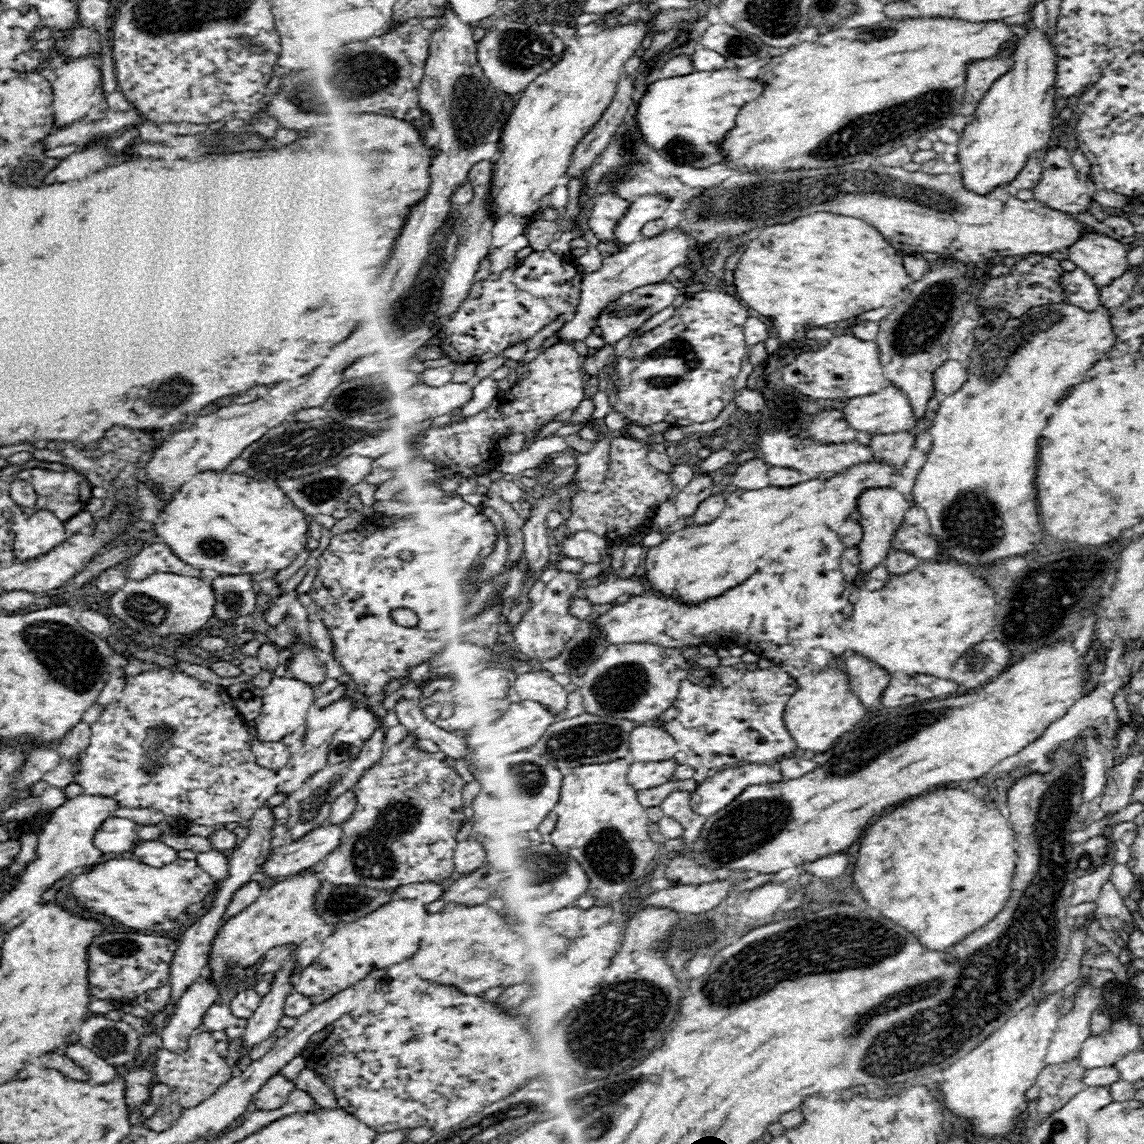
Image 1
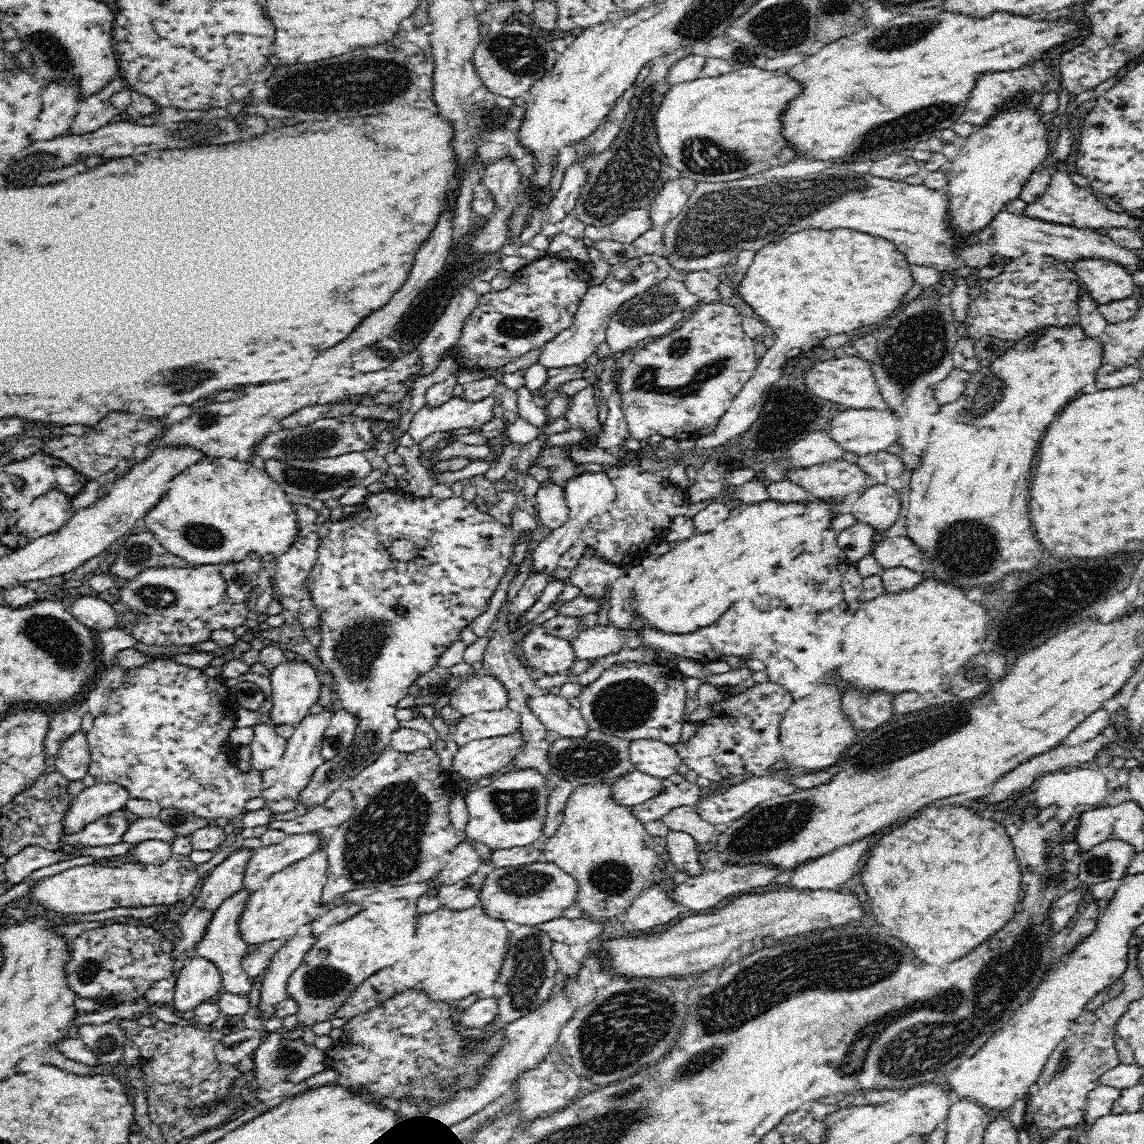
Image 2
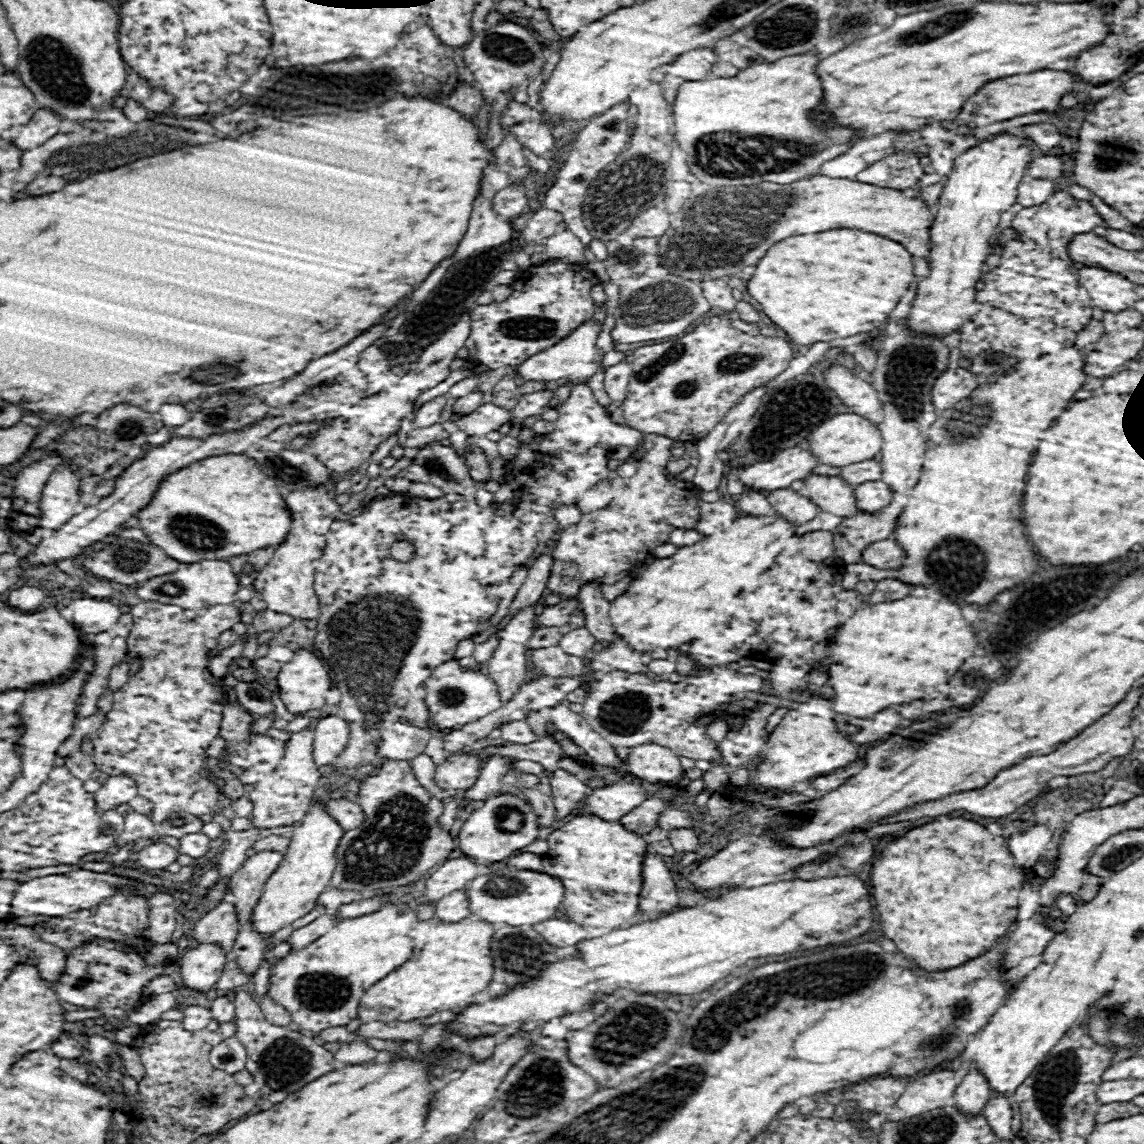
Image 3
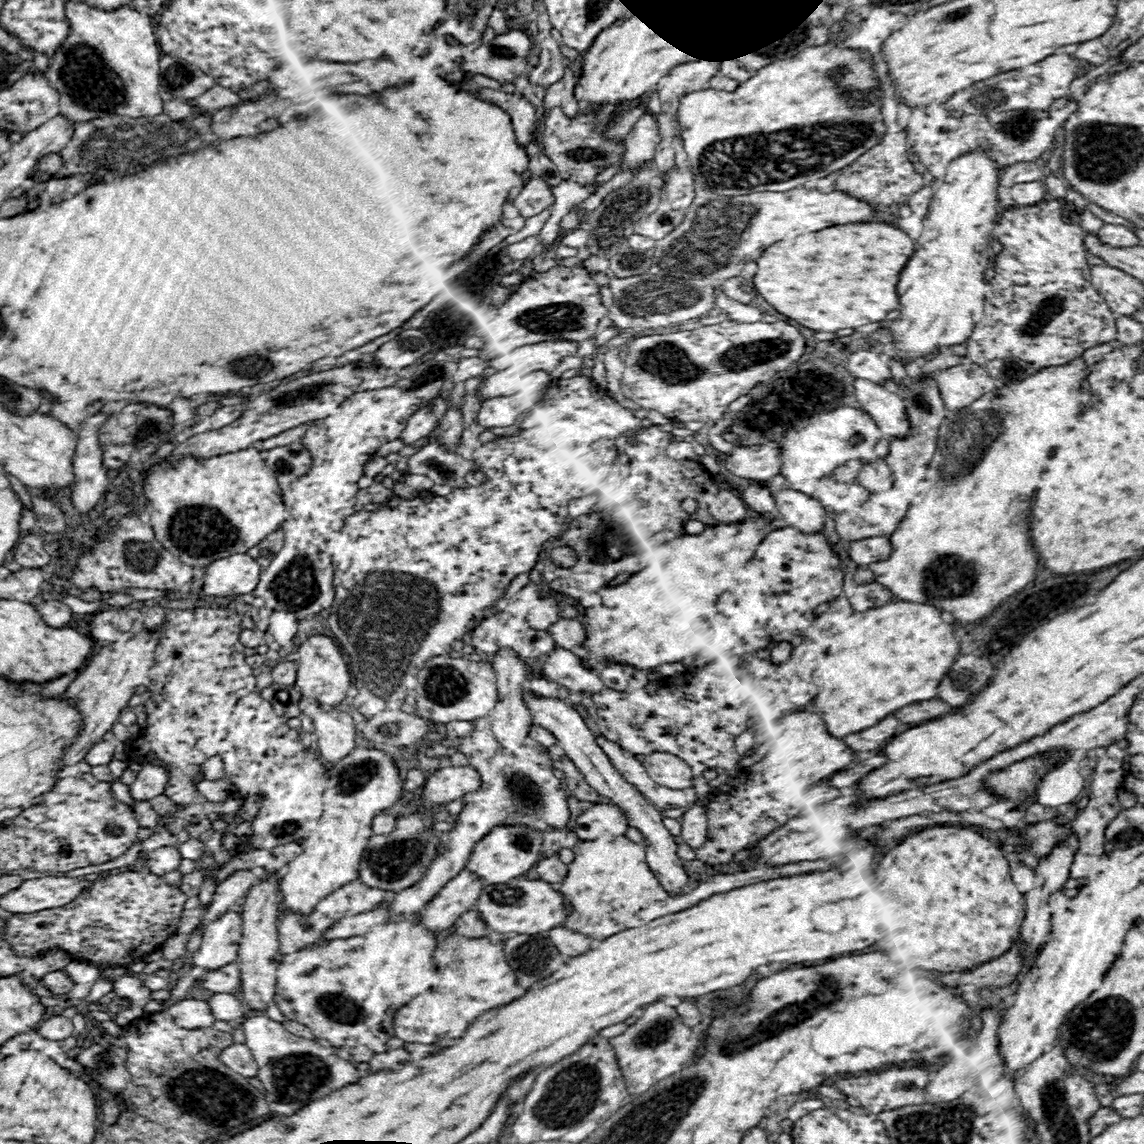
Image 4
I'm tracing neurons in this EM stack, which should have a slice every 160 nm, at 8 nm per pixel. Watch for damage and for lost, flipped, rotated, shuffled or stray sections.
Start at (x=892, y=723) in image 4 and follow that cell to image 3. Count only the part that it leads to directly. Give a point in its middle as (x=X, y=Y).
(x=862, y=732)

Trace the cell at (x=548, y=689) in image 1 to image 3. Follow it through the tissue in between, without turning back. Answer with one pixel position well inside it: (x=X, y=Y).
(x=564, y=720)

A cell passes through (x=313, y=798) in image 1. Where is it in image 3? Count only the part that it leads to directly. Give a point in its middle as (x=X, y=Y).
(x=384, y=625)

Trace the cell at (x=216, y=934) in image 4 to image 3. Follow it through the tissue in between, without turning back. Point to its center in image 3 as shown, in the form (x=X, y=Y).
(x=202, y=967)

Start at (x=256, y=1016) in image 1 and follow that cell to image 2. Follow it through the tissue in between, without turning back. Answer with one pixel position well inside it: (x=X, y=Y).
(x=290, y=957)

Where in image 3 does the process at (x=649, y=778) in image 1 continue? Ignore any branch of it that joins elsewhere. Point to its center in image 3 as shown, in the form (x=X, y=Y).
(x=613, y=803)

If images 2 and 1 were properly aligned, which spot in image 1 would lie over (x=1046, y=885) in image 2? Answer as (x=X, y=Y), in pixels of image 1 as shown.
(x=1044, y=877)

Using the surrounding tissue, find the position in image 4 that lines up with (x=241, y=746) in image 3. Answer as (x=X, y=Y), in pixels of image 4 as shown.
(x=258, y=745)

